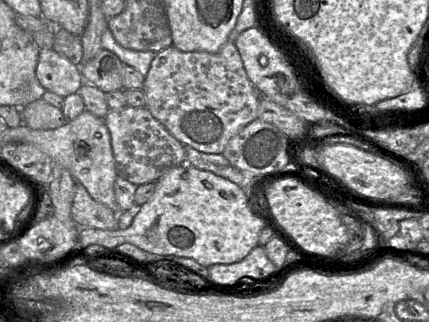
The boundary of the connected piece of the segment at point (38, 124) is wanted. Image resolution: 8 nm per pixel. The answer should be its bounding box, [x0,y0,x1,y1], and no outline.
[20,98,65,130]

